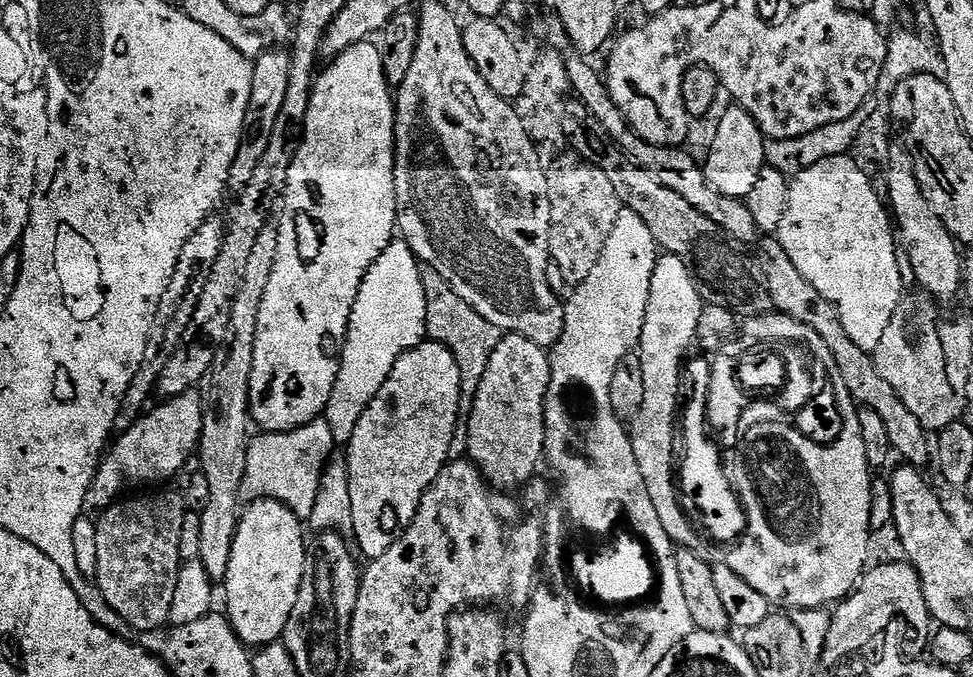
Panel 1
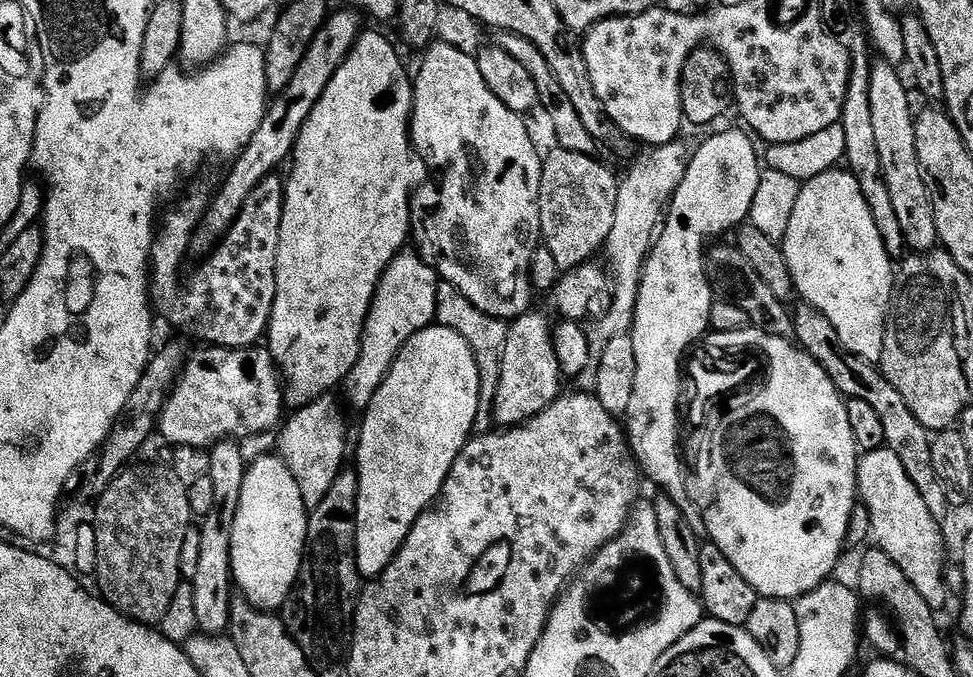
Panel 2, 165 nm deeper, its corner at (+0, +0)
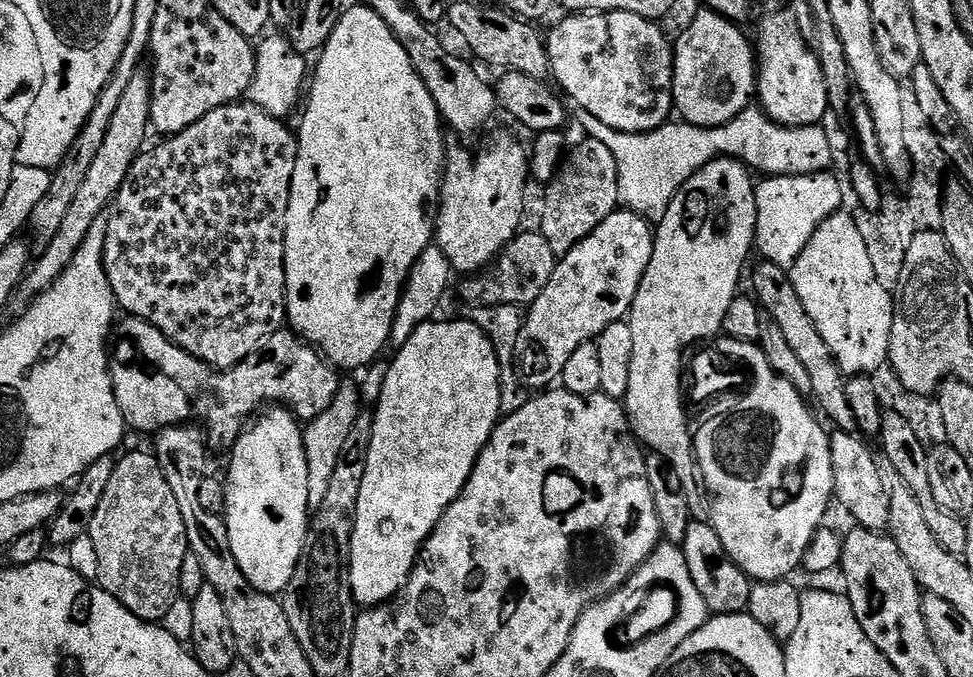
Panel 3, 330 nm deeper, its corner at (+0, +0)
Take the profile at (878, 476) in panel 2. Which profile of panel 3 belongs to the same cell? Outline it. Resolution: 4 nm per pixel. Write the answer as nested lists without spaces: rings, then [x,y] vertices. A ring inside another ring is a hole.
[[[833,431],[830,436],[832,442],[832,465],[834,466],[834,496],[840,504],[856,519],[855,523],[862,528],[868,528],[872,532],[883,533],[888,527],[888,511],[890,502],[888,492],[882,486],[880,477],[880,465],[877,457],[872,457],[872,452],[867,448],[865,441],[859,435],[851,432]]]

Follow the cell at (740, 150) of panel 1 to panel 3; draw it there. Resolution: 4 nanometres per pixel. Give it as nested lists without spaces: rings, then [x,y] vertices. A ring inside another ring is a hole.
[[[721,158],[718,160],[711,160],[706,166],[702,166],[702,170],[698,170],[698,174],[694,174],[694,178],[690,178],[682,186],[682,190],[678,190],[678,194],[670,202],[670,206],[666,210],[666,214],[660,221],[658,227],[654,232],[654,250],[650,258],[650,266],[646,270],[646,274],[642,278],[642,282],[638,286],[638,294],[632,303],[632,311],[630,313],[630,323],[632,326],[632,333],[634,334],[634,358],[630,362],[630,386],[627,394],[624,395],[622,401],[624,411],[628,414],[628,424],[632,427],[632,433],[640,441],[641,445],[649,453],[661,456],[667,464],[675,464],[679,478],[681,480],[681,487],[687,494],[688,505],[691,506],[693,519],[698,522],[704,522],[709,519],[710,506],[705,497],[700,498],[700,480],[697,475],[690,476],[690,466],[694,457],[688,453],[688,436],[684,436],[684,416],[680,416],[680,400],[676,400],[676,396],[680,391],[676,383],[677,379],[677,360],[681,350],[686,345],[703,342],[709,338],[715,337],[717,333],[724,327],[724,319],[726,318],[726,310],[730,310],[730,302],[738,294],[736,288],[740,284],[740,275],[744,272],[744,263],[748,260],[748,255],[753,255],[754,245],[756,243],[756,184],[752,180],[753,173],[745,168],[739,160],[729,160]]]

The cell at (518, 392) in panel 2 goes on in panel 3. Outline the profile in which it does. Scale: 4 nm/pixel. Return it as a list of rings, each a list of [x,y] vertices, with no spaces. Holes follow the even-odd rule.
[[[617,210],[609,214],[586,239],[578,242],[574,250],[559,257],[553,277],[527,309],[524,325],[518,334],[514,367],[516,376],[525,388],[544,390],[555,385],[552,383],[561,379],[566,362],[570,362],[570,354],[574,354],[580,344],[595,341],[602,330],[606,330],[606,326],[625,319],[631,313],[638,286],[650,266],[653,250],[653,225],[636,212]]]

